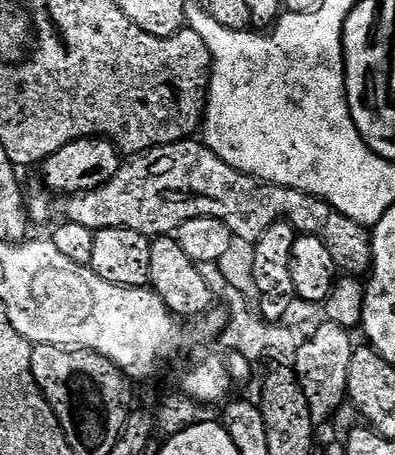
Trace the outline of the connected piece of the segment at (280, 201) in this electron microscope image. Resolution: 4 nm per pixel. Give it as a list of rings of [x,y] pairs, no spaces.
[[[194,137],[182,139],[179,143],[169,143],[163,147],[153,147],[151,151],[133,156],[129,161],[123,162],[121,169],[107,183],[82,195],[69,196],[65,203],[64,219],[67,223],[84,225],[93,232],[127,227],[147,237],[170,235],[177,232],[184,221],[208,217],[223,223],[235,240],[243,239],[246,245],[252,245],[262,236],[264,229],[268,229],[268,225],[285,221],[294,226],[298,235],[311,235],[322,239],[324,245],[328,245],[328,253],[332,253],[332,261],[339,272],[362,277],[369,272],[372,262],[370,258],[372,235],[367,228],[344,217],[337,209],[322,199],[317,199],[315,195],[291,187],[264,183],[255,179],[253,175],[245,175],[242,171],[232,169],[232,165],[216,157],[216,153],[212,153],[212,149],[206,146],[205,142]]]

